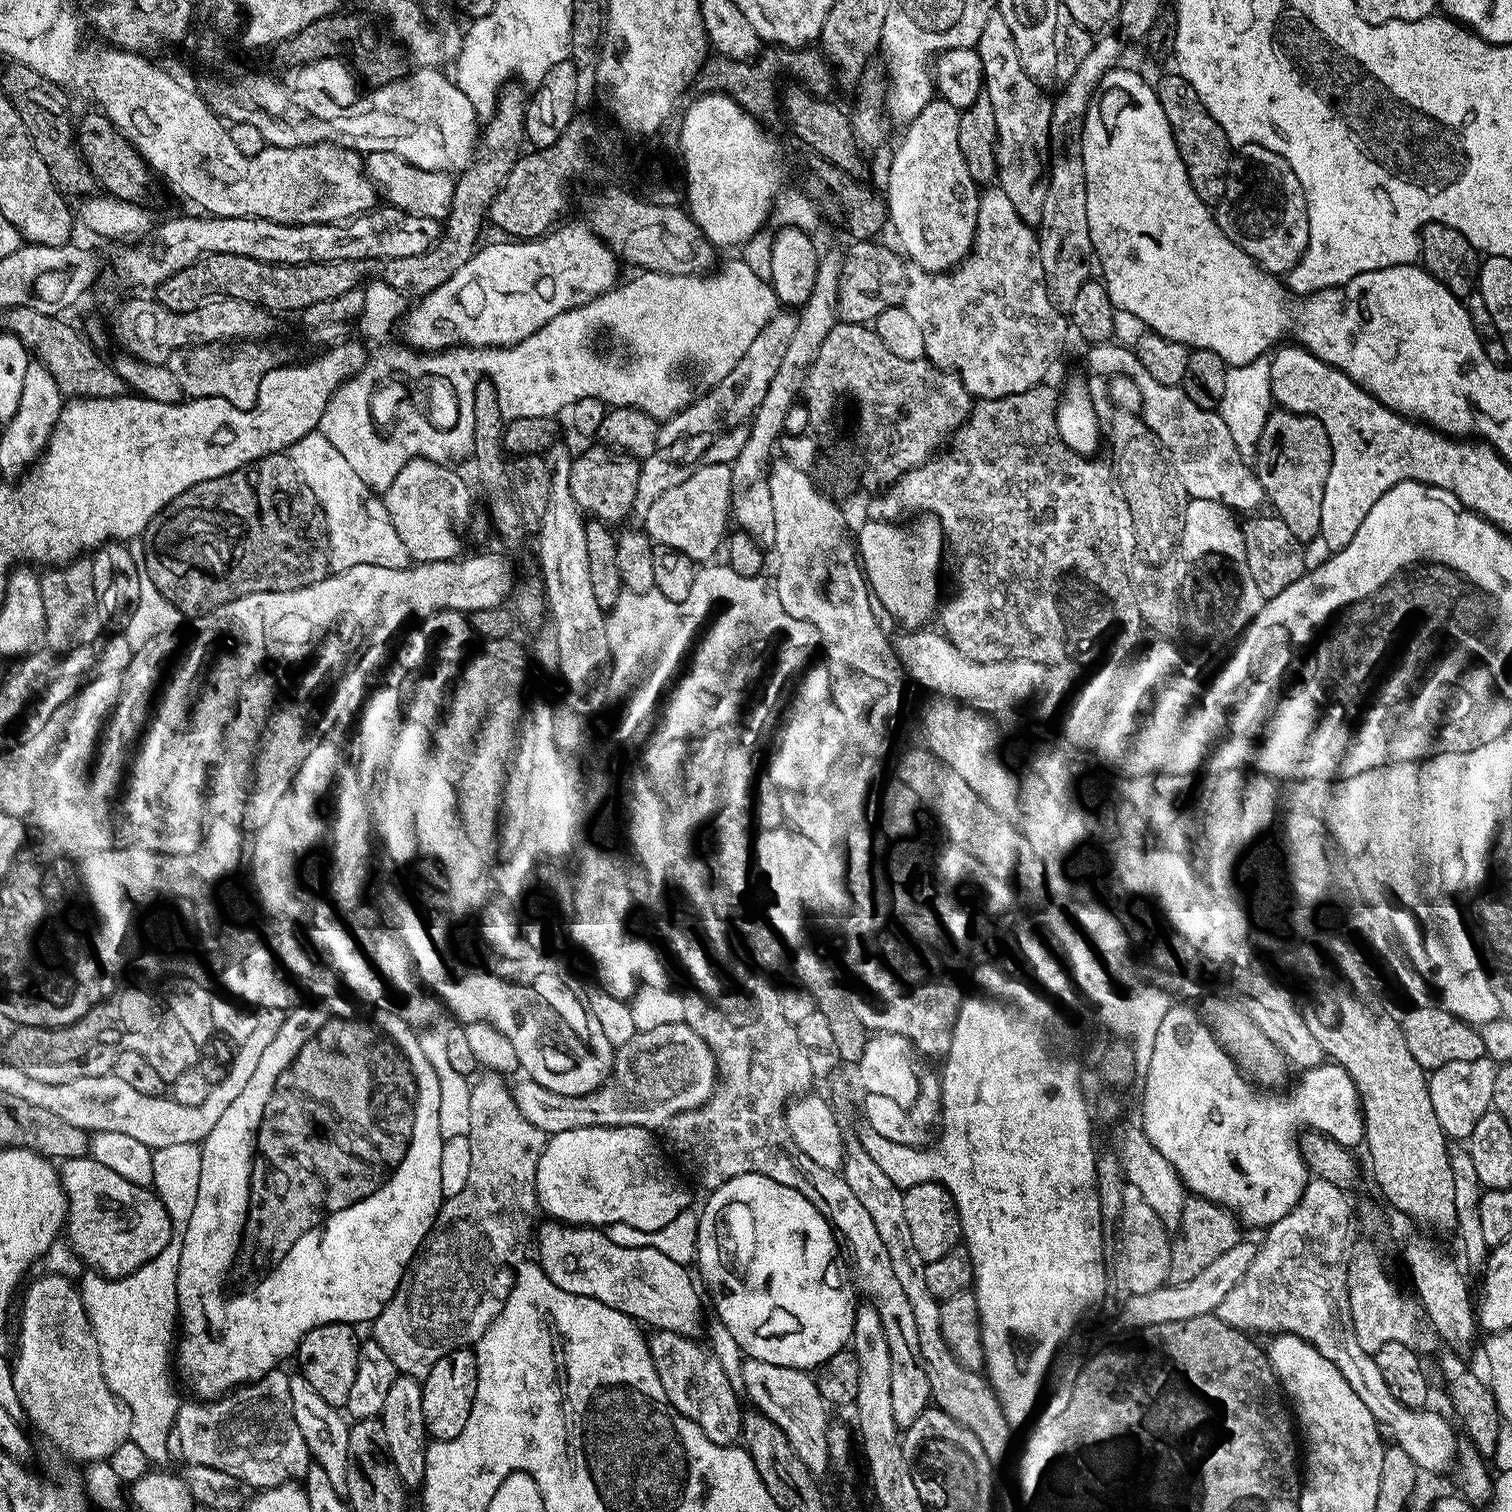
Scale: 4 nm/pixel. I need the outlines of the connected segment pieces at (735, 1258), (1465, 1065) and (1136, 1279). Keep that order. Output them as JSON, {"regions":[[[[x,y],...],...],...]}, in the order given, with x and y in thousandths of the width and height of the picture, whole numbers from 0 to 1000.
{"regions":[[[[491,776],[488,779],[483,779],[477,786],[473,786],[471,791],[466,796],[463,802],[463,807],[460,810],[460,832],[460,835],[463,836],[463,844],[471,856],[471,862],[474,864],[473,872],[479,876],[483,880],[483,888],[487,890],[493,895],[495,899],[503,899],[504,901],[512,901],[512,903],[520,903],[521,905],[531,905],[536,906],[554,894],[559,894],[560,890],[563,886],[563,878],[566,874],[567,864],[567,854],[565,851],[558,849],[556,847],[545,847],[550,835],[553,833],[553,825],[554,820],[552,817],[552,813],[546,802],[542,802],[538,794],[533,793],[528,787],[522,784],[517,784],[517,782],[512,782],[512,779],[507,779],[504,776]]],[[[982,698],[975,702],[956,702],[956,705],[949,707],[944,712],[946,729],[948,729],[948,737],[951,737],[951,742],[956,751],[961,755],[970,755],[978,743],[978,739],[987,733],[990,706],[989,702]]],[[[747,782],[743,786],[742,803],[741,804],[741,819],[741,825],[743,827],[743,831],[745,832],[745,844],[747,846],[747,855],[748,856],[761,855],[761,854],[763,853],[769,851],[770,849],[772,849],[774,837],[774,827],[775,826],[774,818],[770,809],[766,806],[766,803],[763,802],[763,800],[761,800],[758,795],[756,795],[755,790],[753,789],[753,785]]]]}

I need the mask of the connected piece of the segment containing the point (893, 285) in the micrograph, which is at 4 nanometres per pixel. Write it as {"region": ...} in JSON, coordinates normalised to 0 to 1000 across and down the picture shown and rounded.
{"region":[[[564,159],[559,166],[558,182],[555,185],[553,207],[559,214],[576,214],[585,205],[597,200],[601,181],[596,171],[581,159]]]}

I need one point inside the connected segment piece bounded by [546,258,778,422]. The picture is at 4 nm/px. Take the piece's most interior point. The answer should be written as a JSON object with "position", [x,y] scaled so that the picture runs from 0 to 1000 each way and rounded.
{"position":[438,209]}

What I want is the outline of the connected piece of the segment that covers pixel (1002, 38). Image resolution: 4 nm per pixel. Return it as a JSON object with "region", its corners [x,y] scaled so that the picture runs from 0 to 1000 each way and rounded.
{"region":[[[657,9],[649,17],[649,25],[647,25],[645,33],[651,44],[650,60],[655,65],[655,70],[657,73],[659,81],[659,115],[660,123],[665,126],[665,131],[671,134],[671,139],[678,148],[687,149],[690,138],[690,130],[693,128],[692,121],[689,120],[692,116],[692,106],[694,103],[694,78],[696,77],[696,66],[691,59],[683,53],[681,49],[676,44],[673,38],[673,33],[671,30],[671,25],[668,22],[668,17],[661,10]]]}

